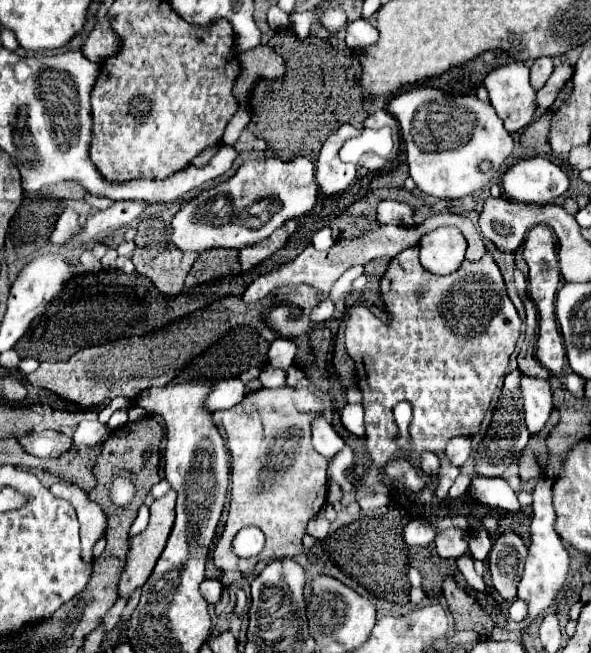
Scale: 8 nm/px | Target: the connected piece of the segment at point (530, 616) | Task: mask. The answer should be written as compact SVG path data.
M540 476L536 482L536 488L532 492L534 514L532 514L532 524L530 524L530 548L528 548L528 556L526 556L524 576L518 584L518 598L528 604L528 614L524 618L524 632L528 632L530 624L534 624L536 618L548 606L554 604L558 594L564 590L564 584L566 584L566 578L570 572L570 556L568 556L564 542L554 526L556 516L554 516L554 508L552 508L550 488L552 488L552 480L548 476Z

